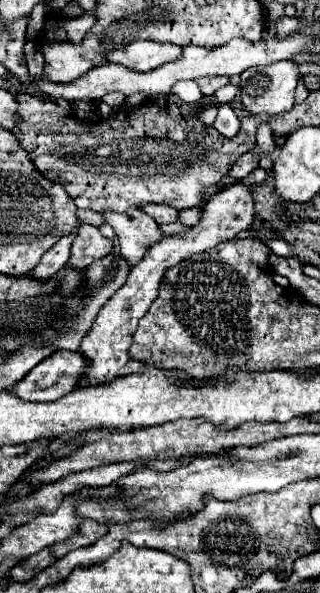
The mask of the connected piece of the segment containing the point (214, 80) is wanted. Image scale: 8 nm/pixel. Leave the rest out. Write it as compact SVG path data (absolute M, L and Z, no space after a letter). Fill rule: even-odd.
M209 76L209 78L197 78L197 84L203 92L203 96L213 96L219 88L229 84L229 76Z

